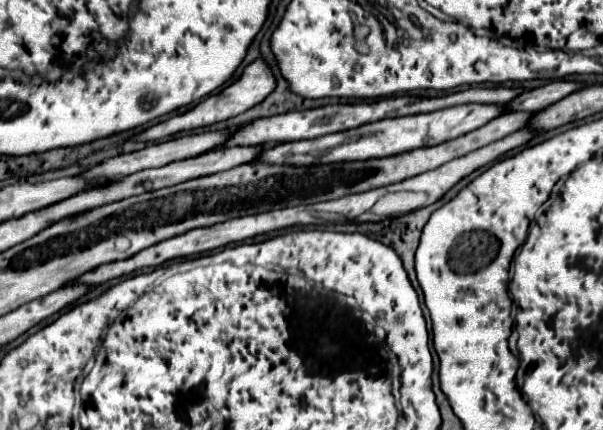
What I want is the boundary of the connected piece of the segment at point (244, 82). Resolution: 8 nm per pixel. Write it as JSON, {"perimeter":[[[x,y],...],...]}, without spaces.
{"perimeter":[[[262,58],[254,60],[252,64],[248,64],[242,72],[242,76],[232,82],[230,86],[222,88],[218,94],[212,94],[208,96],[206,100],[202,100],[198,106],[186,110],[184,114],[178,114],[178,116],[172,116],[170,120],[166,122],[160,122],[160,124],[154,124],[150,128],[146,128],[144,132],[132,136],[132,140],[136,142],[156,142],[156,140],[162,140],[162,138],[168,138],[172,134],[178,134],[178,132],[186,132],[186,130],[196,130],[196,128],[202,128],[202,126],[210,126],[210,124],[216,124],[216,122],[222,122],[222,120],[228,120],[232,116],[238,116],[246,110],[250,110],[252,106],[260,104],[272,90],[274,90],[276,82],[274,82],[274,76],[272,72],[268,70],[268,66],[264,64]]]}

